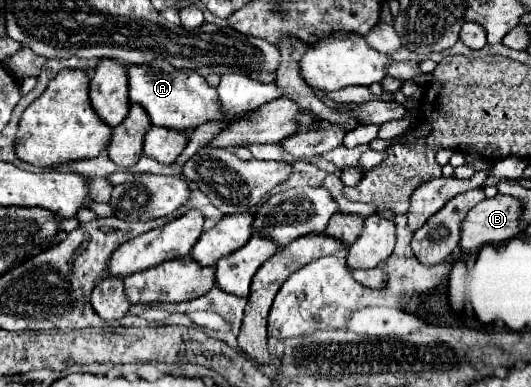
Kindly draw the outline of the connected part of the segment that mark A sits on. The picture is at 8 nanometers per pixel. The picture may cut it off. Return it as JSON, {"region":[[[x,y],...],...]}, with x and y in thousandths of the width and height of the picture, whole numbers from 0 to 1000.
{"region":[[[282,160],[282,165],[267,165],[267,171],[245,171],[241,176],[241,196],[245,196],[245,264],[249,269],[264,269],[290,326],[309,326],[309,331],[331,331],[331,336],[369,336],[373,326],[388,320],[388,315],[411,315],[418,310],[422,320],[441,315],[444,305],[429,305],[422,295],[422,284],[414,284],[414,258],[407,243],[407,227],[399,227],[369,181],[335,181],[316,160]]]}

